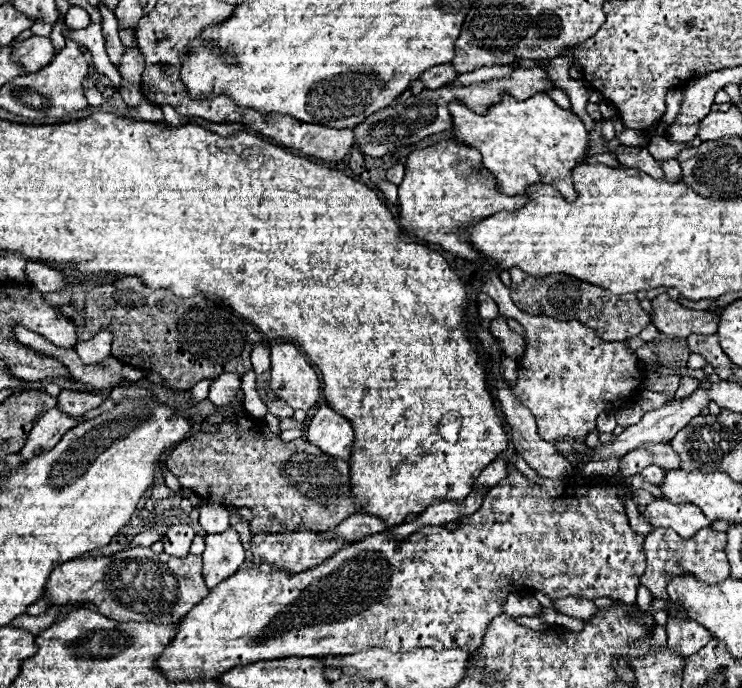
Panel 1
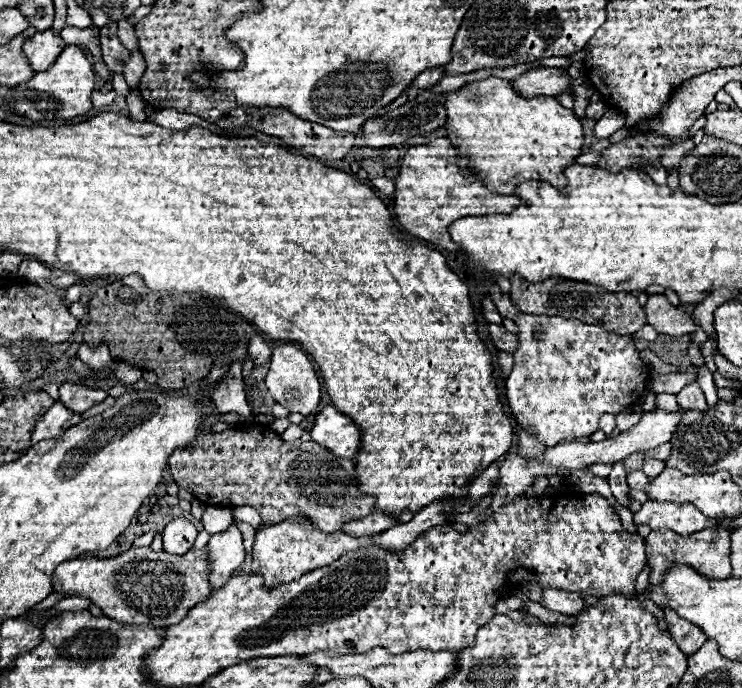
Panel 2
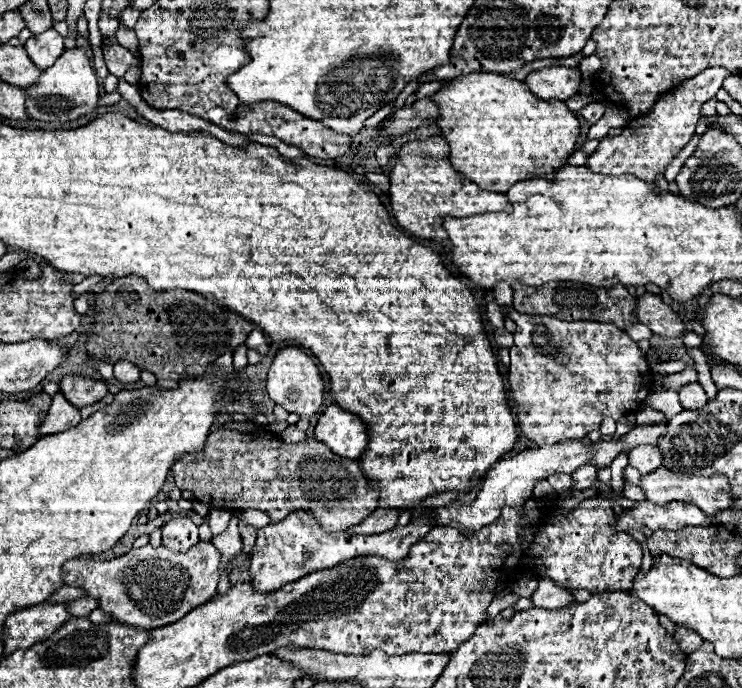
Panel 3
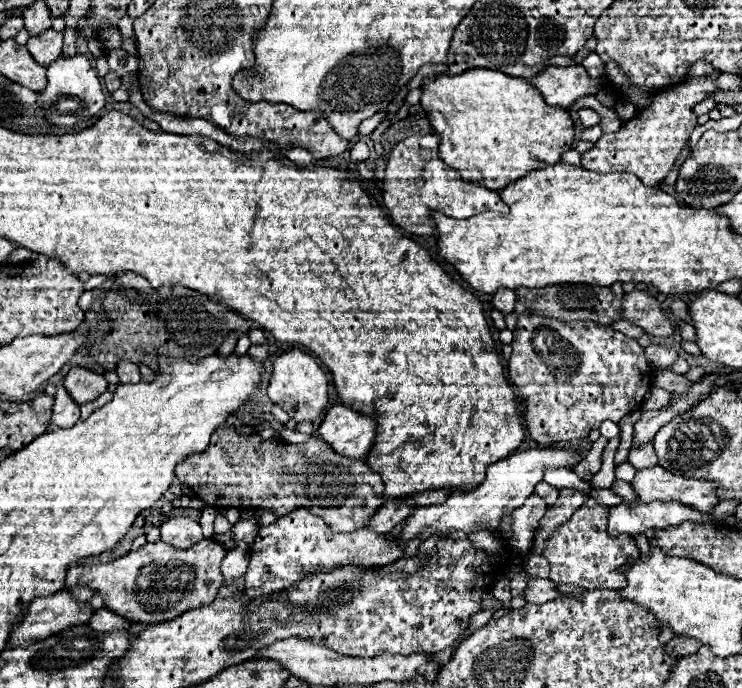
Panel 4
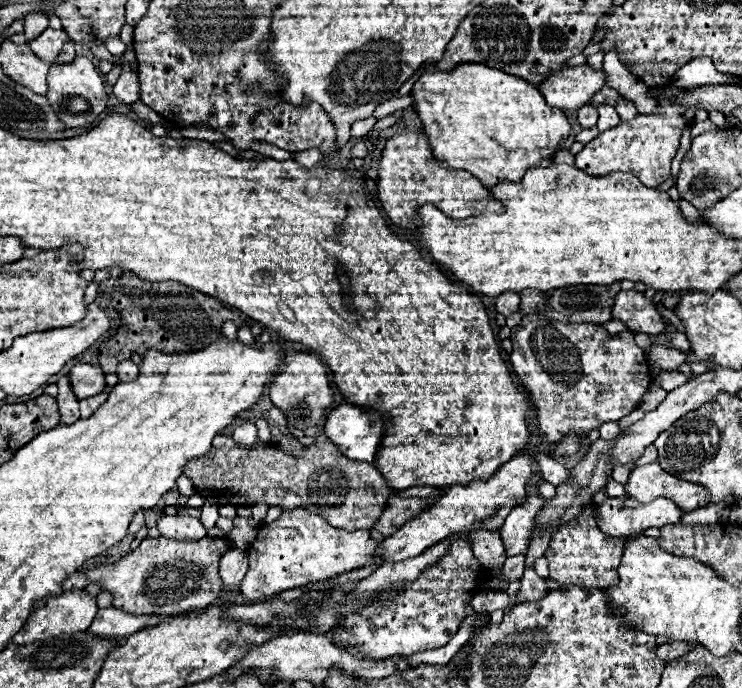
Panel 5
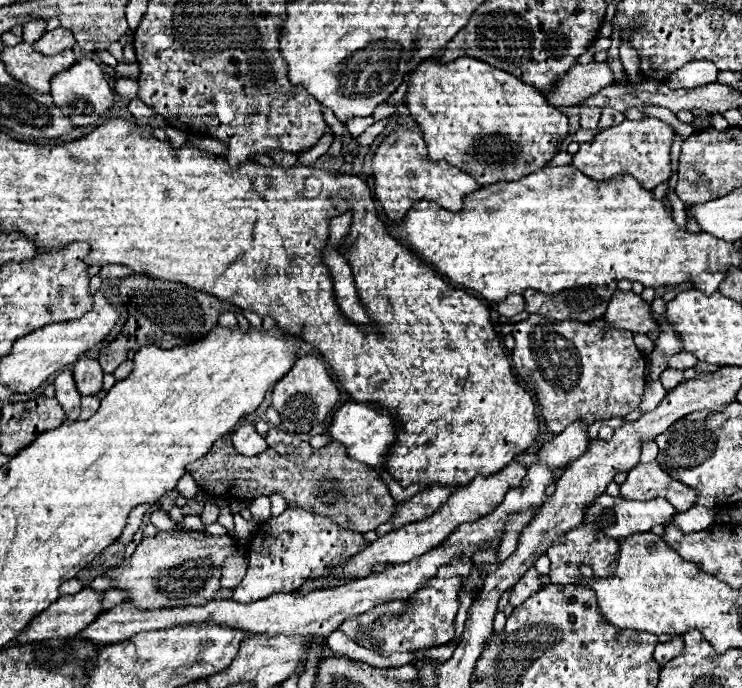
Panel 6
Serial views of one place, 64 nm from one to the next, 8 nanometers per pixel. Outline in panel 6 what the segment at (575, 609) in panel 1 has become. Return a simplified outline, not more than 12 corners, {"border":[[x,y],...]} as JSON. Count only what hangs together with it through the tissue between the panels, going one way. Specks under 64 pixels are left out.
{"border":[[536,568],[514,584],[510,604],[520,606],[542,588]]}

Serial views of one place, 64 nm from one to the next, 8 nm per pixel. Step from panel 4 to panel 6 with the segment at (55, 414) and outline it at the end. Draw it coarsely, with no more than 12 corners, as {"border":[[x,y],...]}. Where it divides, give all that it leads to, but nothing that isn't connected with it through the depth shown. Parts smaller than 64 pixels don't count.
{"border":[[72,370],[56,378],[56,398],[72,422],[80,416],[80,398]]}

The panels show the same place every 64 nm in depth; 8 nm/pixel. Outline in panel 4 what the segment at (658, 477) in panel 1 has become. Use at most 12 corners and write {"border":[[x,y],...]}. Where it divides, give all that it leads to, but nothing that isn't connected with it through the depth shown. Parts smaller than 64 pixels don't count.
{"border":[[652,444],[632,448],[628,462],[636,470],[658,464]]}

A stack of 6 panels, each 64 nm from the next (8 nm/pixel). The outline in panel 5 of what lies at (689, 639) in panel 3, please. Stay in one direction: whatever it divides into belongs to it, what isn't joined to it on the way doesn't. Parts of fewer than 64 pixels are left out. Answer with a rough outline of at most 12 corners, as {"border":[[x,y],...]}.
{"border":[[672,640],[658,648],[662,660],[676,660],[692,650],[692,642]]}

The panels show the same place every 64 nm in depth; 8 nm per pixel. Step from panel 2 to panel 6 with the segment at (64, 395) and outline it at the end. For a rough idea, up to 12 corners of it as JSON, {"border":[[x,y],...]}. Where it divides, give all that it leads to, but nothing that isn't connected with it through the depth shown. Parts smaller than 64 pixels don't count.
{"border":[[80,358],[74,368],[74,382],[82,396],[102,390],[100,364]]}

